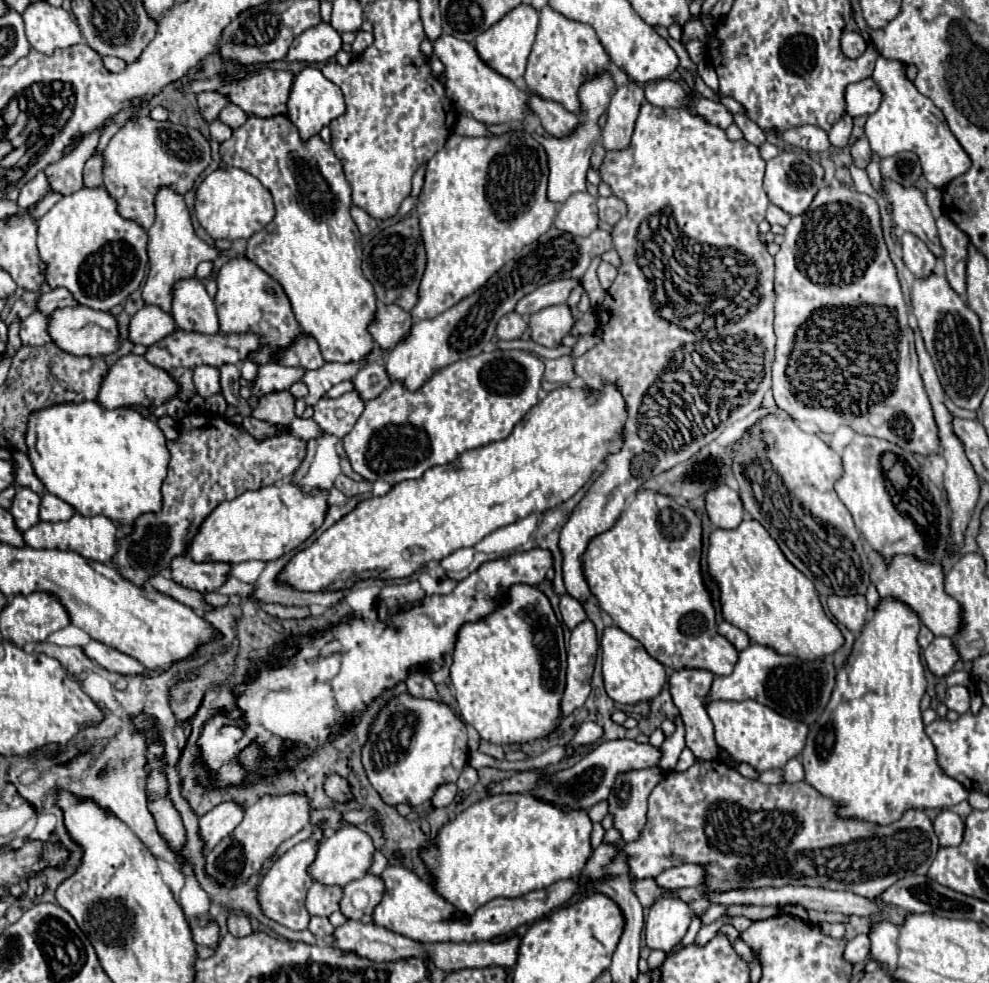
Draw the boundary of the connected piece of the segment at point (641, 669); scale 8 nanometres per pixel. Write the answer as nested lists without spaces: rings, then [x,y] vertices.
[[[605,627],[603,637],[601,637],[601,651],[603,651],[605,691],[615,703],[631,705],[639,701],[649,701],[655,695],[659,695],[659,691],[663,689],[667,681],[665,667],[657,659],[653,659],[637,639],[633,639],[619,627]]]

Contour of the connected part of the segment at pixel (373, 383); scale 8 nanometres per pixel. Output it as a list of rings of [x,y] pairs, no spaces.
[[[367,363],[359,373],[357,377],[353,379],[355,383],[355,389],[359,391],[359,395],[369,401],[369,399],[375,399],[381,391],[385,391],[389,385],[391,385],[391,379],[385,371],[383,365],[379,363]]]

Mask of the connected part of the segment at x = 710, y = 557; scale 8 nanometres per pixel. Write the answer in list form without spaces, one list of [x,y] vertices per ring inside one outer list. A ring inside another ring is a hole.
[[[743,519],[735,529],[713,529],[707,549],[707,571],[719,585],[719,601],[723,619],[739,627],[759,645],[773,647],[781,655],[797,655],[801,659],[829,659],[843,645],[837,625],[827,619],[813,583],[797,571],[779,549],[777,541],[755,519]]]

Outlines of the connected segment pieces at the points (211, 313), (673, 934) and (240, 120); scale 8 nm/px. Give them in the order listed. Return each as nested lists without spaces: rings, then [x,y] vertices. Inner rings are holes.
[[[181,279],[173,285],[171,313],[179,329],[197,331],[205,335],[219,333],[217,311],[213,299],[207,295],[201,279]]]
[[[665,895],[653,903],[645,921],[645,943],[649,949],[671,951],[685,935],[691,923],[691,911],[685,901]]]
[[[225,105],[225,107],[221,109],[221,113],[219,113],[219,117],[217,117],[217,119],[219,119],[219,121],[223,121],[225,125],[229,125],[231,129],[237,129],[239,125],[243,125],[243,123],[245,123],[247,113],[245,113],[245,111],[241,111],[239,107]]]

